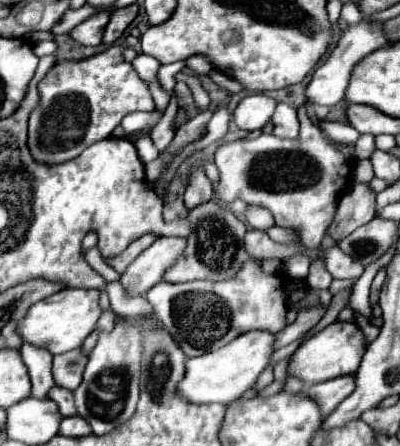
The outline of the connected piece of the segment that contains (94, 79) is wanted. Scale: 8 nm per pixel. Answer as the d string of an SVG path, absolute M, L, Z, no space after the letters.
M111 45L103 53L81 61L57 61L37 85L39 105L29 117L27 147L37 163L65 163L81 155L89 145L103 141L127 113L153 111L155 103L137 75L121 55L123 47Z

